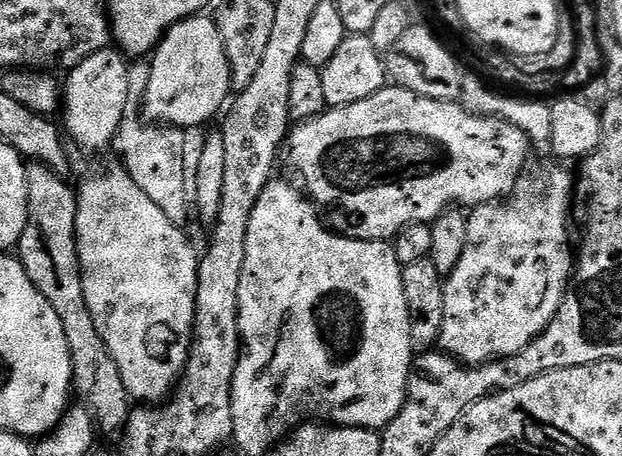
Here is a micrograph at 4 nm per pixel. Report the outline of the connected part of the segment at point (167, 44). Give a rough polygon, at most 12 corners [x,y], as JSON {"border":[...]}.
{"border":[[184,18],[151,55],[145,119],[203,127],[233,93],[215,21]]}

